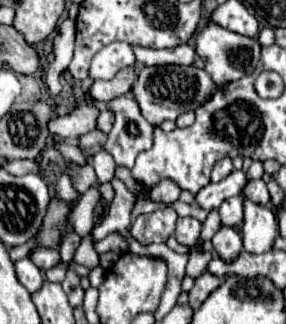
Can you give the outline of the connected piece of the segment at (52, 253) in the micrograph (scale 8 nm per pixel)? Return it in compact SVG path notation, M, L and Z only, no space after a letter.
M38 248L38 250L32 250L30 254L30 260L40 268L40 270L50 270L54 266L58 266L62 262L60 258L60 252L58 250L48 250L48 248Z

